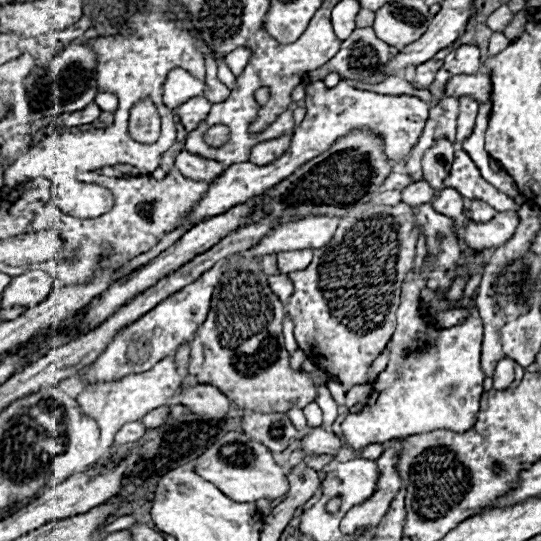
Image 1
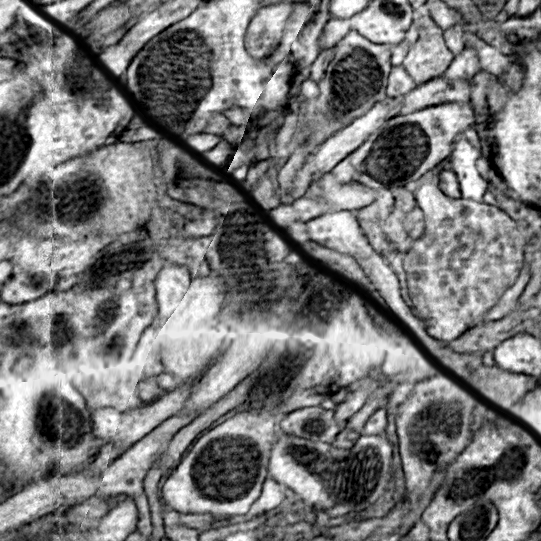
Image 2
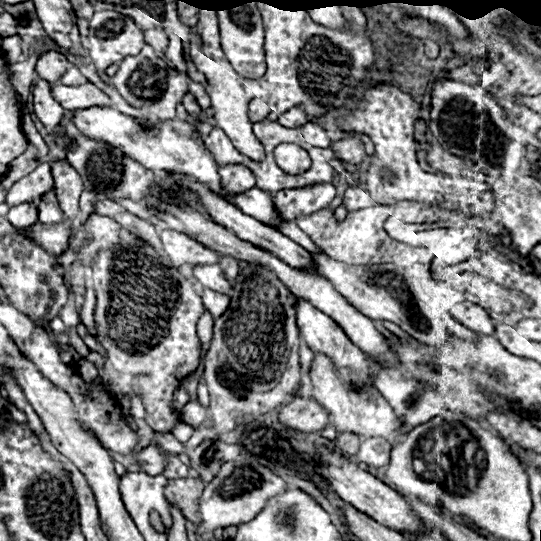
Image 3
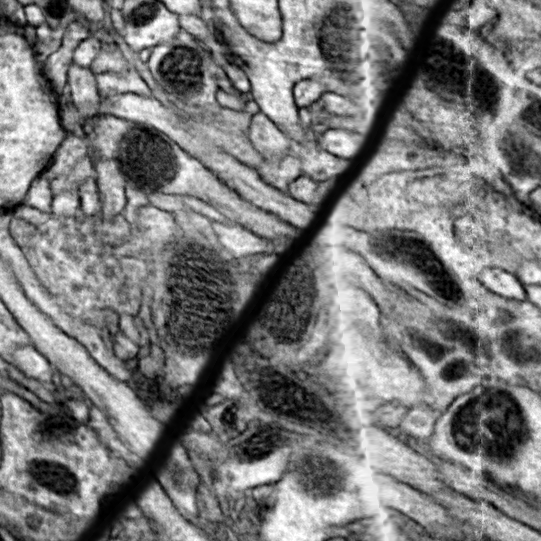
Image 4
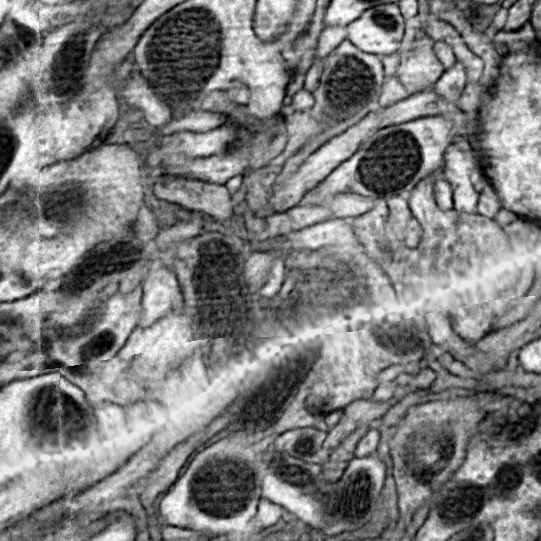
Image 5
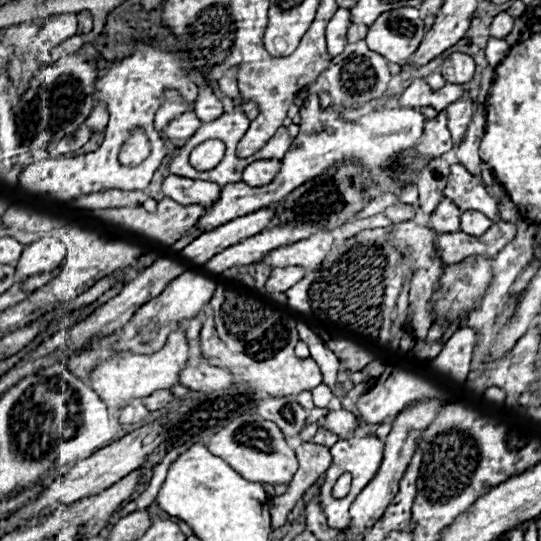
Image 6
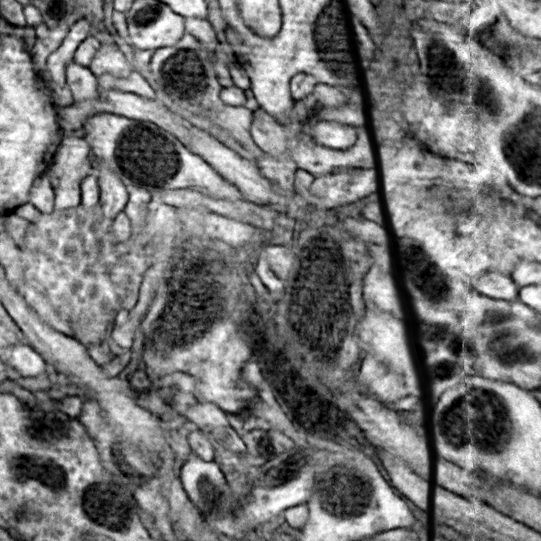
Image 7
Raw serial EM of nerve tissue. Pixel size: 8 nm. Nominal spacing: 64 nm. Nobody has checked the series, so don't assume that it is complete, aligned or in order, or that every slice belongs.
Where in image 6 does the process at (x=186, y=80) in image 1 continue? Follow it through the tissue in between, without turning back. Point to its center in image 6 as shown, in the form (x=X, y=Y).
(x=174, y=105)

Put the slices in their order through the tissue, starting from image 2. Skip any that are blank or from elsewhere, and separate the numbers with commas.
2, 5, 7, 4, 3, 6, 1

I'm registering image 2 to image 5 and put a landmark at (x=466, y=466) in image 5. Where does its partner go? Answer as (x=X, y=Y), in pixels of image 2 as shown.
(x=472, y=446)

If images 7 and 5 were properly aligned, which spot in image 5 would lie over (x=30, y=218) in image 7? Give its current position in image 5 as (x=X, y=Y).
(x=502, y=224)

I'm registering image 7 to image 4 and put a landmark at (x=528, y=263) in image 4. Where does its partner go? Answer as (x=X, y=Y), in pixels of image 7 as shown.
(x=526, y=266)

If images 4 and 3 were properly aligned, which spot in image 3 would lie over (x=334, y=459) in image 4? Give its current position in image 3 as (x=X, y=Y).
(x=298, y=500)

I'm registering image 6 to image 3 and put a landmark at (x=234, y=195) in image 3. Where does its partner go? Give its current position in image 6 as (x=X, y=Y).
(x=263, y=195)

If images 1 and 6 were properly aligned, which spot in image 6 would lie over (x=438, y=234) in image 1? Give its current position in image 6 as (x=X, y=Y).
(x=430, y=253)

